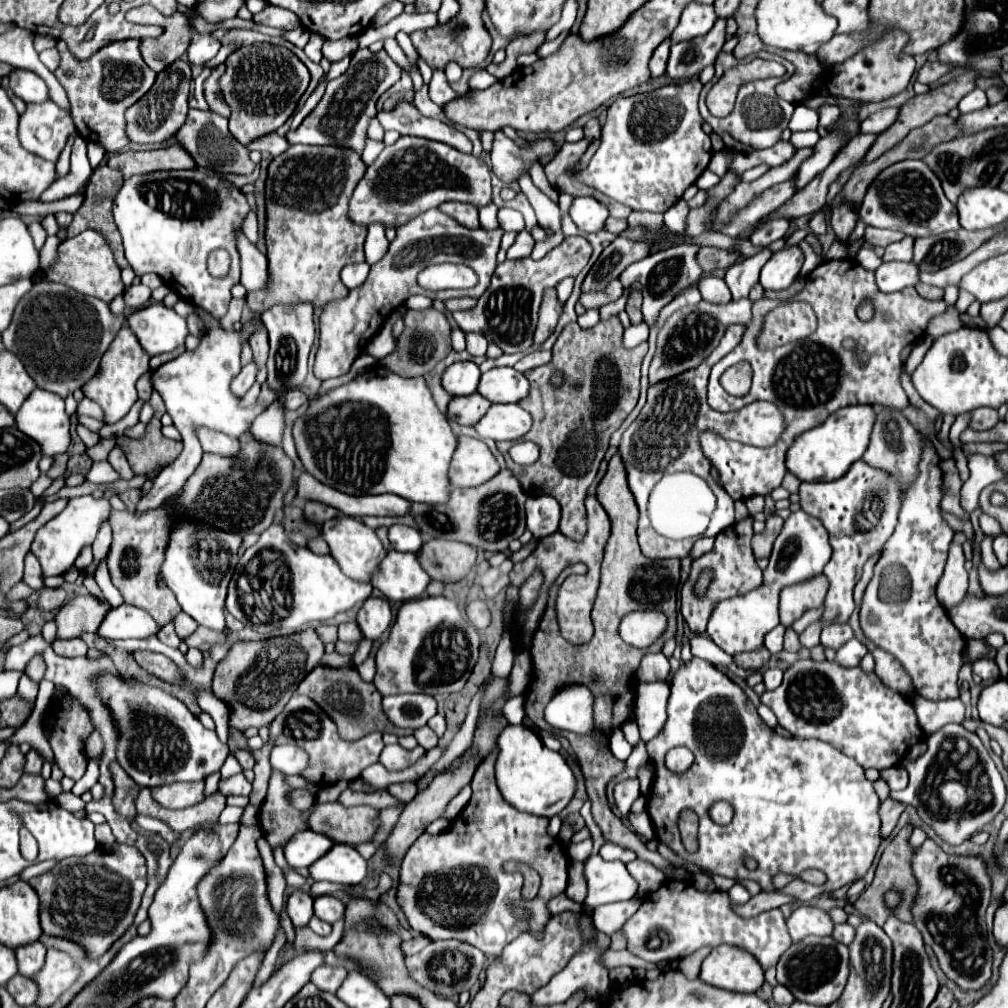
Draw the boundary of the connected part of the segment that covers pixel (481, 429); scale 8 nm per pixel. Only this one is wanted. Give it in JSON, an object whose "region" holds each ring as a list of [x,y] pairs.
{"region":[[[491,405],[489,411],[473,425],[479,439],[517,441],[531,429],[531,415],[519,405]]]}

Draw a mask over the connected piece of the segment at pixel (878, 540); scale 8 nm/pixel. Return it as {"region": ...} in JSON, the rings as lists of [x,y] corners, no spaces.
{"region":[[[859,459],[841,479],[829,483],[801,483],[799,497],[801,509],[817,517],[827,527],[833,547],[833,557],[823,569],[825,577],[829,579],[825,615],[821,621],[809,625],[801,633],[801,645],[811,649],[819,645],[819,635],[825,625],[849,621],[853,613],[853,587],[861,577],[863,565],[867,563],[867,559],[883,549],[897,525],[897,515],[901,509],[901,489],[897,487],[897,479],[889,479],[885,471],[869,467],[863,459]]]}

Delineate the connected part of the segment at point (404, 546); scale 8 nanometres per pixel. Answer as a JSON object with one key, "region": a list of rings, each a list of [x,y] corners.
{"region":[[[391,525],[389,543],[395,551],[409,551],[409,553],[417,553],[423,545],[419,531],[415,527],[407,527],[407,525]]]}

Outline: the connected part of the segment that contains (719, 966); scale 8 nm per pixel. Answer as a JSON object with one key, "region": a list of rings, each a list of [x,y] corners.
{"region":[[[721,945],[715,947],[709,957],[703,961],[701,975],[705,983],[715,987],[723,987],[729,991],[753,993],[763,985],[763,967],[749,955],[749,951],[741,951],[741,947]]]}

